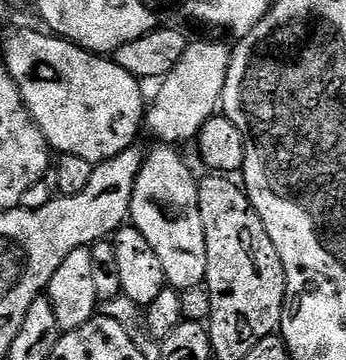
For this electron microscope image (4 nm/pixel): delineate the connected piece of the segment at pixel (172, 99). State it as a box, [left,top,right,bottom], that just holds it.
[146,40,232,146]

